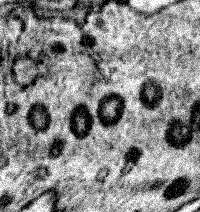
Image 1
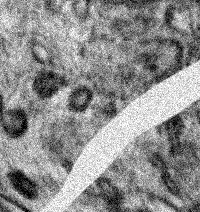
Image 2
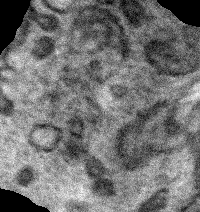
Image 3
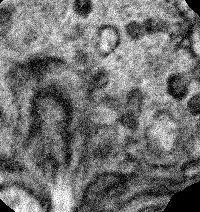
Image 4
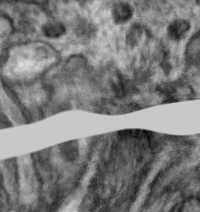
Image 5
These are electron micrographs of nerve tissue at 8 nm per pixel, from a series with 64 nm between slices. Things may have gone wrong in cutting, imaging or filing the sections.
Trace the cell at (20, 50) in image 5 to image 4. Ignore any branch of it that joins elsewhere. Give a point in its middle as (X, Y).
(164, 130)

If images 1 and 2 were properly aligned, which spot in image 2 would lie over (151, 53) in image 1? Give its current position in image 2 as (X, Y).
(39, 42)

